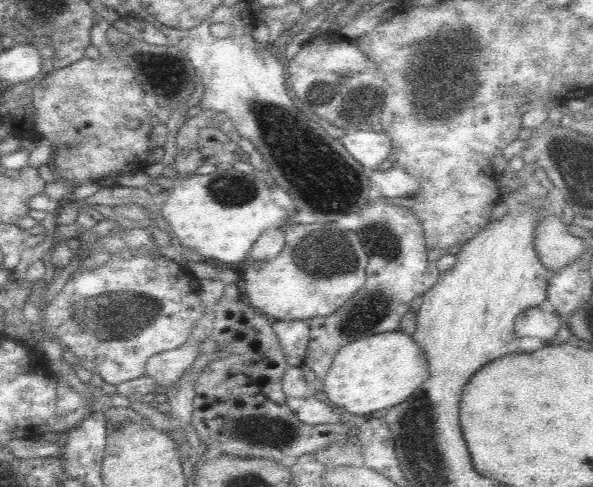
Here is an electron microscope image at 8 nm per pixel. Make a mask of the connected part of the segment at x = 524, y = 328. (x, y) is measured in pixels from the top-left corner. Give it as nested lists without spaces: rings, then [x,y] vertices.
[[[533,306],[521,311],[515,318],[514,332],[517,337],[527,337],[541,339],[550,342],[555,337],[561,317],[557,313],[545,312],[539,306]]]

